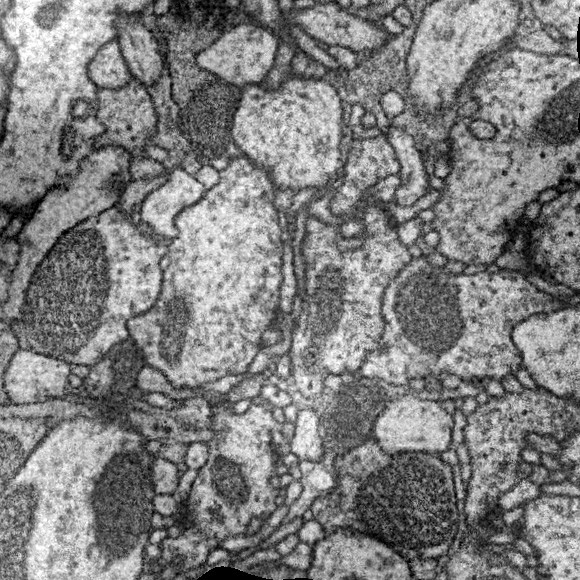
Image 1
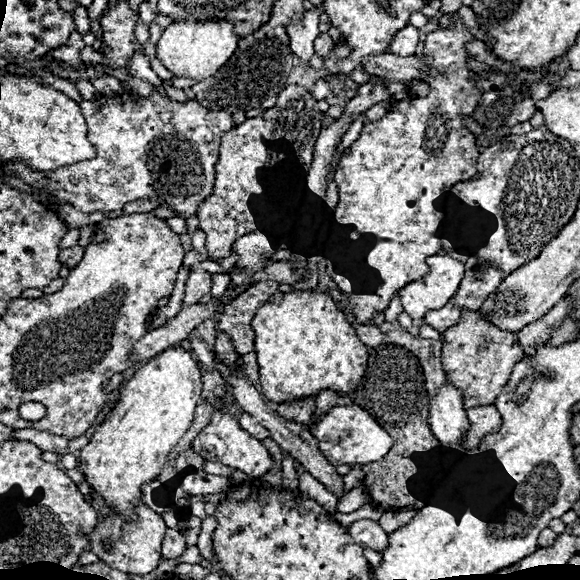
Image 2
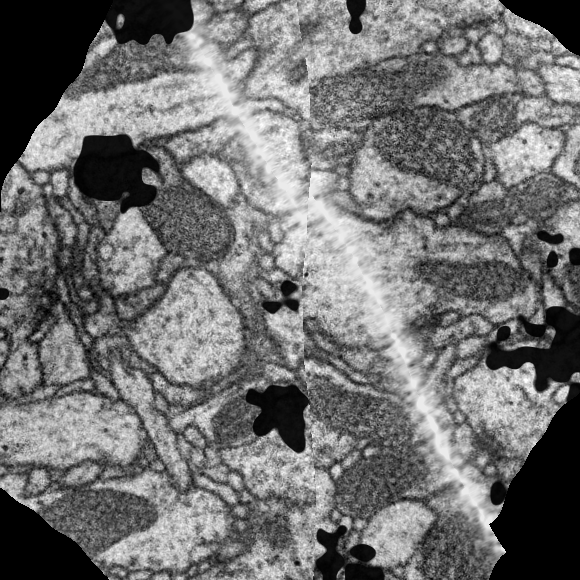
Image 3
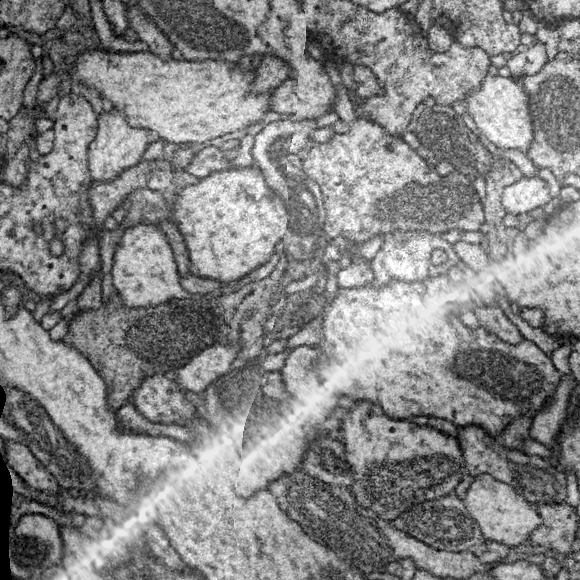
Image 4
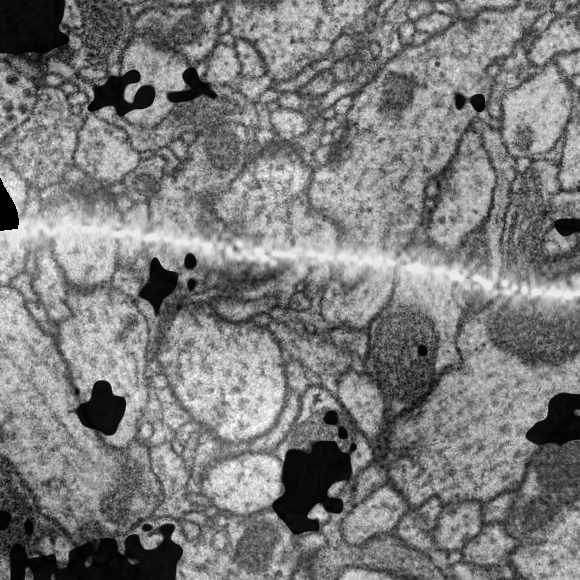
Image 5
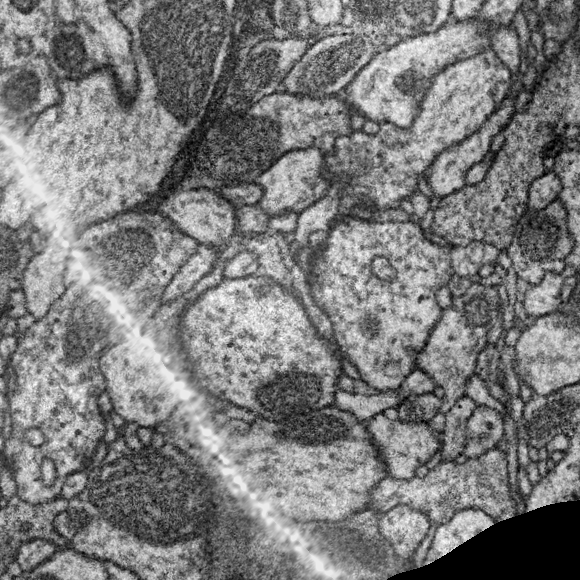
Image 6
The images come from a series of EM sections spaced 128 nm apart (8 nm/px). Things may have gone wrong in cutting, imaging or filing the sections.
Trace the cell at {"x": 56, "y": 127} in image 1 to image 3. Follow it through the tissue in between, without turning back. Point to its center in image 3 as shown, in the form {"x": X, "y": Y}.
{"x": 129, "y": 88}

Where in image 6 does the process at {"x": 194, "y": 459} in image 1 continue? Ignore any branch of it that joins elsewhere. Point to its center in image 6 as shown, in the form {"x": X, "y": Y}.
{"x": 465, "y": 262}

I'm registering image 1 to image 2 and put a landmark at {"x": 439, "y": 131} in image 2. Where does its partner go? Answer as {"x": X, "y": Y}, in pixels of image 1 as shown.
{"x": 168, "y": 363}

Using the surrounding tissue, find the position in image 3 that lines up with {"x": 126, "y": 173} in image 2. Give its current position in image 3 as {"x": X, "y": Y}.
{"x": 241, "y": 568}

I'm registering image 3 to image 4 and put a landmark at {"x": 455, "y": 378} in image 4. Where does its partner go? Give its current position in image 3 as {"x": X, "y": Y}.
{"x": 454, "y": 264}

